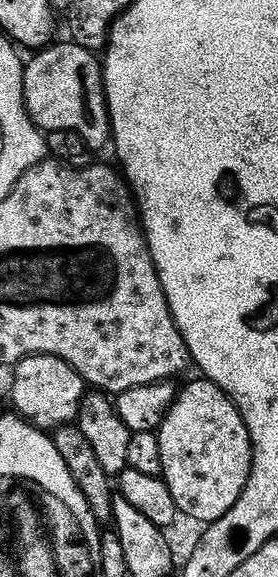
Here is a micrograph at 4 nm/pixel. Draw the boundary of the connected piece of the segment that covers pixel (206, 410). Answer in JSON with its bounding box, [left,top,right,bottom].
[155,379,253,523]

